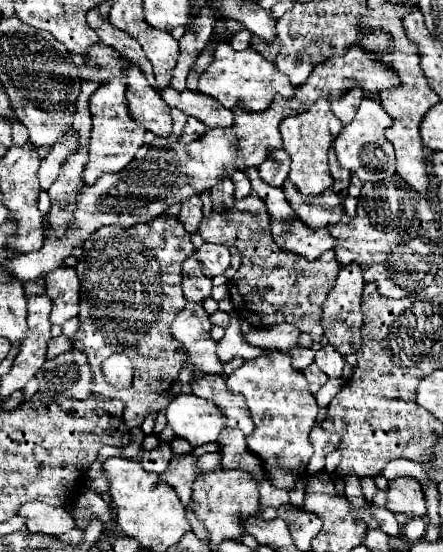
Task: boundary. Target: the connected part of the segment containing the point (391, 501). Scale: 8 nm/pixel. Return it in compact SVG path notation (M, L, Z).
M395 477L387 489L387 509L407 517L425 517L425 497L413 477Z

